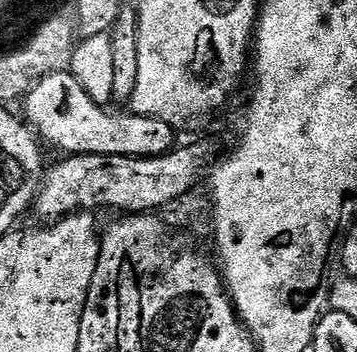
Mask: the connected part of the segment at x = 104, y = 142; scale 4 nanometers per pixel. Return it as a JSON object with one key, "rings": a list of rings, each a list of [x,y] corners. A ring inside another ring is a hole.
{"rings":[[[70,70],[42,77],[23,100],[26,122],[45,144],[68,155],[158,157],[177,146],[177,128],[149,115],[115,115],[91,100]]]}

